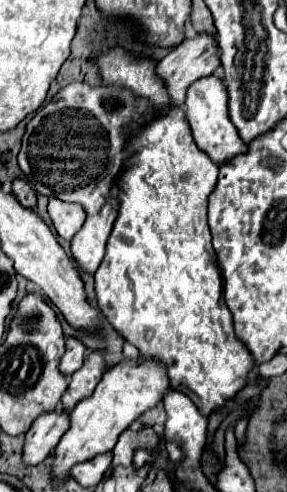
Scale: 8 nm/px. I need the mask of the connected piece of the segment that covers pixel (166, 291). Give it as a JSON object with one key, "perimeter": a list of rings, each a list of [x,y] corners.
{"perimeter":[[[206,76],[204,80],[192,84],[184,106],[186,116],[180,108],[170,108],[148,126],[132,124],[136,134],[132,134],[128,148],[136,154],[132,154],[128,168],[120,174],[116,186],[112,188],[112,196],[120,200],[120,208],[106,244],[104,260],[94,278],[98,308],[112,328],[126,342],[134,344],[142,356],[164,364],[170,390],[186,394],[200,414],[210,416],[212,412],[224,408],[228,400],[236,398],[236,394],[246,386],[248,374],[256,366],[250,350],[234,334],[232,314],[222,298],[222,274],[218,270],[212,234],[206,220],[208,196],[216,188],[218,166],[248,152],[248,144],[240,140],[236,126],[228,116],[228,94],[220,78]]]}

